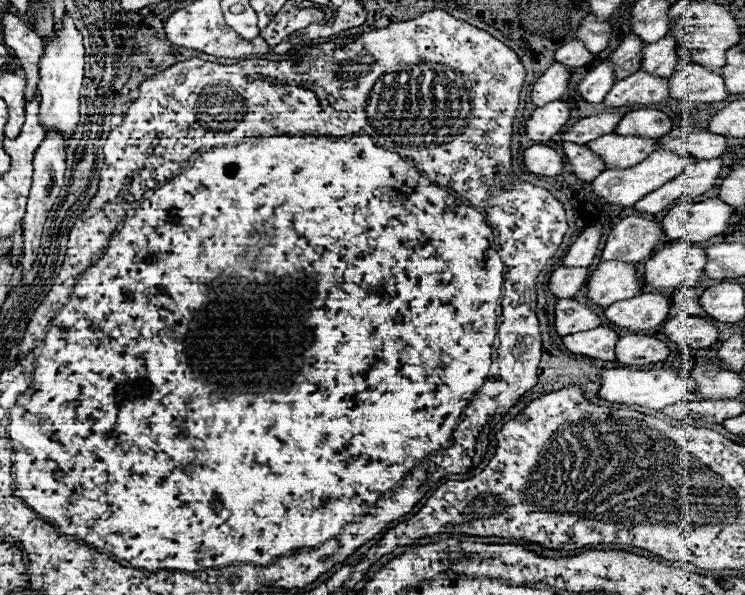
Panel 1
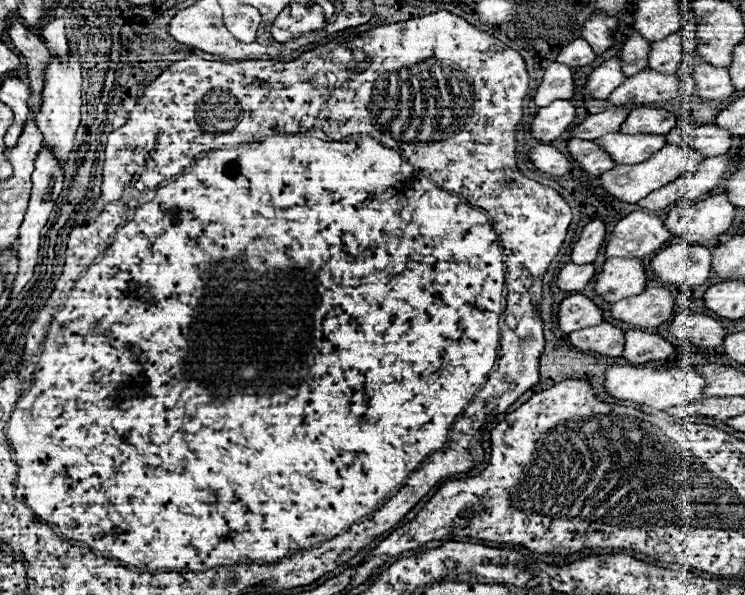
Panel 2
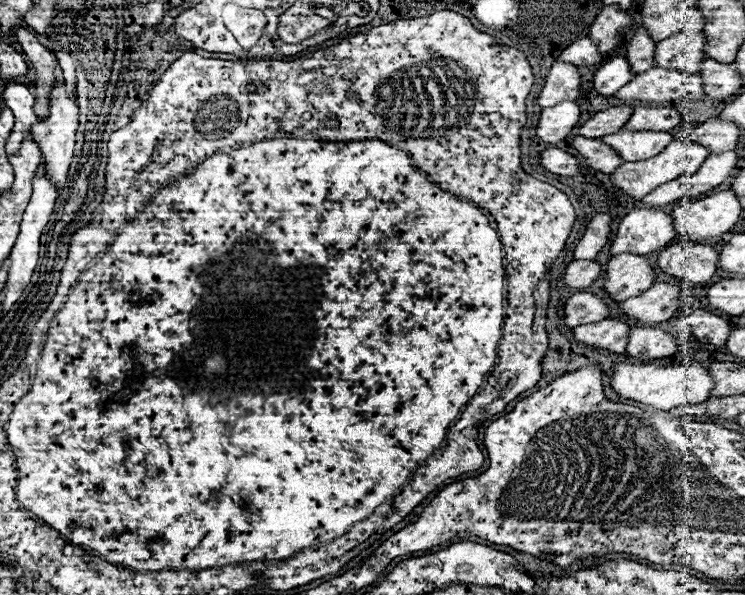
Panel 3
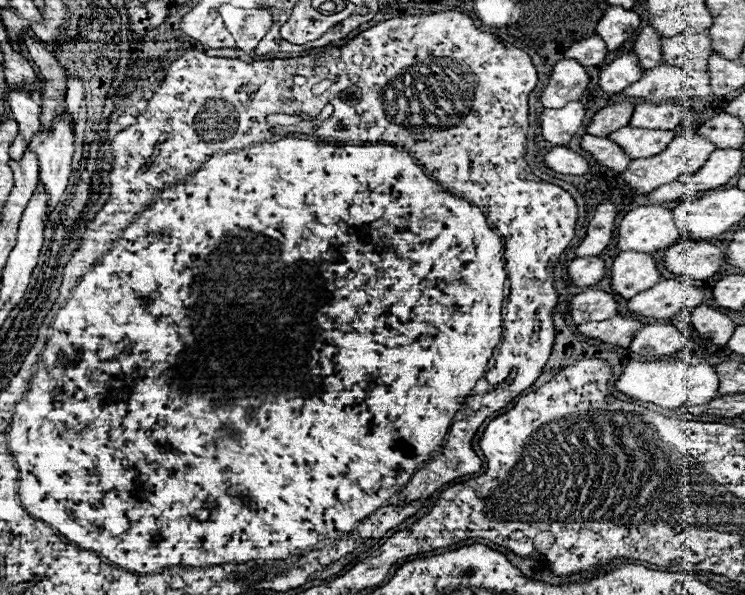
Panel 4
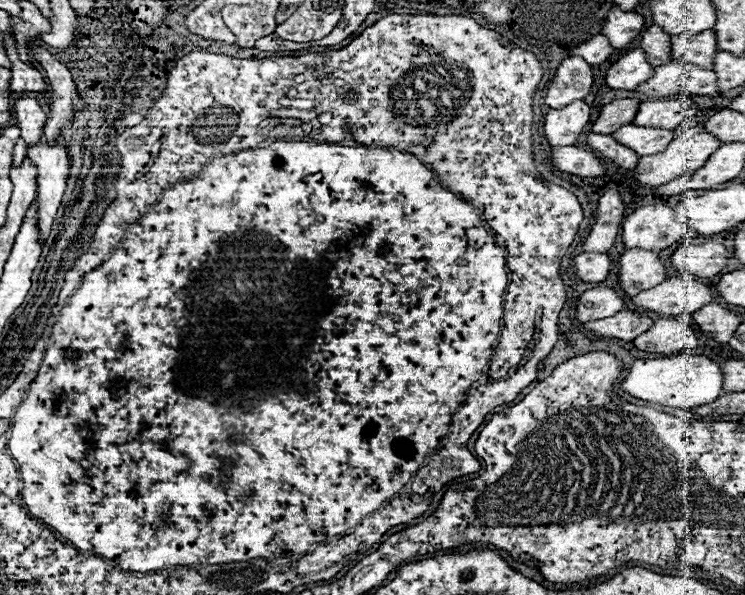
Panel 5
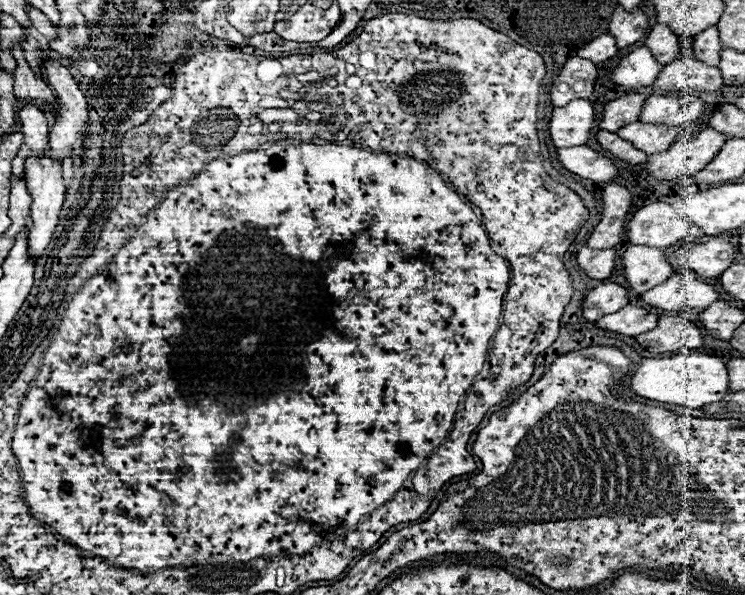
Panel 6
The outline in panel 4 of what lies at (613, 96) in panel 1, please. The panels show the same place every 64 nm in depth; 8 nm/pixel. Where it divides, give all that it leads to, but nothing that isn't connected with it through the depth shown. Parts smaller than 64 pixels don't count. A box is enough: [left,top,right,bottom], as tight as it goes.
[622,64,710,102]

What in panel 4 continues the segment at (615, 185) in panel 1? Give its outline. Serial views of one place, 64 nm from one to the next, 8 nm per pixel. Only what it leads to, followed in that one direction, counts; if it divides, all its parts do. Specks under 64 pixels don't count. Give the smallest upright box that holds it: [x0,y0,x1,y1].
[622,130,716,194]

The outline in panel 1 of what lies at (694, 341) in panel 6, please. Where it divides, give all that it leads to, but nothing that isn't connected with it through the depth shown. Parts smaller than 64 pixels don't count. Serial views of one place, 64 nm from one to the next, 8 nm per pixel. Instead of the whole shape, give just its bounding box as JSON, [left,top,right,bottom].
[616,334,670,366]

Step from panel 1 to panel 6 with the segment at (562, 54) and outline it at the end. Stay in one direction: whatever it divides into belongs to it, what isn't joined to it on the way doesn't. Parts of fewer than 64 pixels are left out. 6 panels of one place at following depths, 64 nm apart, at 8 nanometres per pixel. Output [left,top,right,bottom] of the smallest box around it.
[578,34,618,64]

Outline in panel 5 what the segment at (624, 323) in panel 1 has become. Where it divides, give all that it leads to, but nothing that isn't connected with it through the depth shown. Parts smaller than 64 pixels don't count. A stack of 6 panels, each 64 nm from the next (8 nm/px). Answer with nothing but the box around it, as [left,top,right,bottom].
[632,272,714,316]

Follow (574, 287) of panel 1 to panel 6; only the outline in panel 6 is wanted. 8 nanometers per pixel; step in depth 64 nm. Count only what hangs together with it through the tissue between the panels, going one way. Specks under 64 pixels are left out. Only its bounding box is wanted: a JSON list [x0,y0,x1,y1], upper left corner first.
[578,248,616,280]

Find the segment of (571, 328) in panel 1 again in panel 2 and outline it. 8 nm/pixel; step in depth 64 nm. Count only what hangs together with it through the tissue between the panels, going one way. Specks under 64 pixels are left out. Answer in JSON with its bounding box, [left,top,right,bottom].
[560,294,602,334]

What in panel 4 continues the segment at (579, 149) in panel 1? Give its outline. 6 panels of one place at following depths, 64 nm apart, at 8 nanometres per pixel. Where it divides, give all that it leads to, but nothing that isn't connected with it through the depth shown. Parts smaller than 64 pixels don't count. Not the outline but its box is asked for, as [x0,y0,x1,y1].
[580,134,632,172]

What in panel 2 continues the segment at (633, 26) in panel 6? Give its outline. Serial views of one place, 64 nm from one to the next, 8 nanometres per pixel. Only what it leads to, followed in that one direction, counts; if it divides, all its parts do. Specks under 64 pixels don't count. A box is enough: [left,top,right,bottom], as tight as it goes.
[582,12,618,54]

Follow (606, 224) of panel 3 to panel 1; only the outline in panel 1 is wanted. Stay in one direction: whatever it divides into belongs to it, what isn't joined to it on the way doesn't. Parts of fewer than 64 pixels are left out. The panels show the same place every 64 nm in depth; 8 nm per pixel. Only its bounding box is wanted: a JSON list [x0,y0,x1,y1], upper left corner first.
[562,224,602,266]

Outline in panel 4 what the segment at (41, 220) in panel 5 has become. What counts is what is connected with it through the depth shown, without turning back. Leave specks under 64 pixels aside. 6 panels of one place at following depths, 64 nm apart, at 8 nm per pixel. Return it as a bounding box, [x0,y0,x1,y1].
[28,116,74,214]

